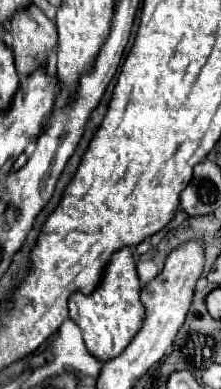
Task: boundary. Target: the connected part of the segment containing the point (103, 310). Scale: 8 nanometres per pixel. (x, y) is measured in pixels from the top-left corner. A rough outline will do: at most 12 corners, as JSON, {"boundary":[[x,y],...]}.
{"boundary":[[118,250],[92,294],[72,294],[70,318],[100,362],[142,328],[132,250]]}

